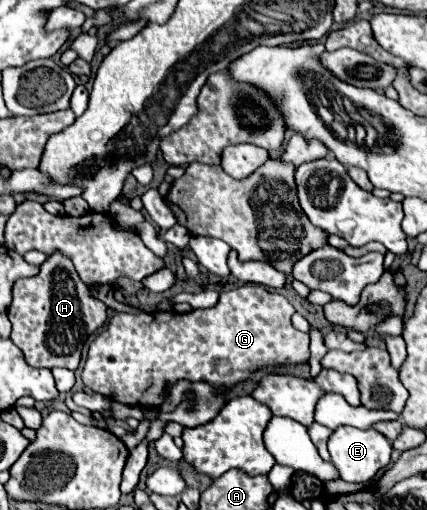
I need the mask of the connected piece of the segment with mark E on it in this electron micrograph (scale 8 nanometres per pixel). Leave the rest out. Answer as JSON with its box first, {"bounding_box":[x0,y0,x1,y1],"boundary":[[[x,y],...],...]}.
{"bounding_box":[328,426,392,482],"boundary":[[[340,426],[332,432],[328,440],[328,452],[332,456],[332,464],[340,470],[340,478],[346,482],[368,482],[376,476],[376,472],[390,462],[392,444],[386,436],[380,436],[374,428],[358,430],[352,426]]]}

